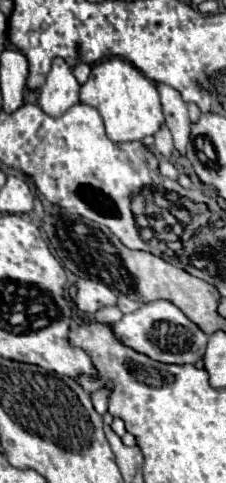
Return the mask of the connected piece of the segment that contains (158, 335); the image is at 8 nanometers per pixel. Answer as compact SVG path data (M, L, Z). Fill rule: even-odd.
M154 300L142 304L136 312L126 314L120 322L114 324L114 332L120 342L126 346L150 356L152 360L166 362L166 364L194 364L206 352L208 336L184 316L184 312L168 300ZM164 326L164 332L162 332Z

